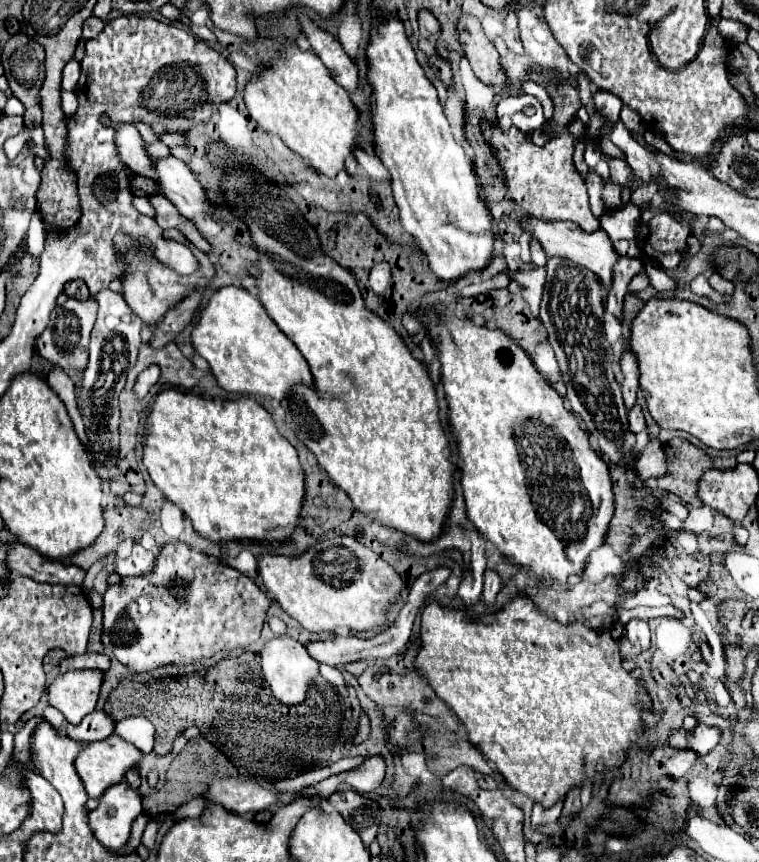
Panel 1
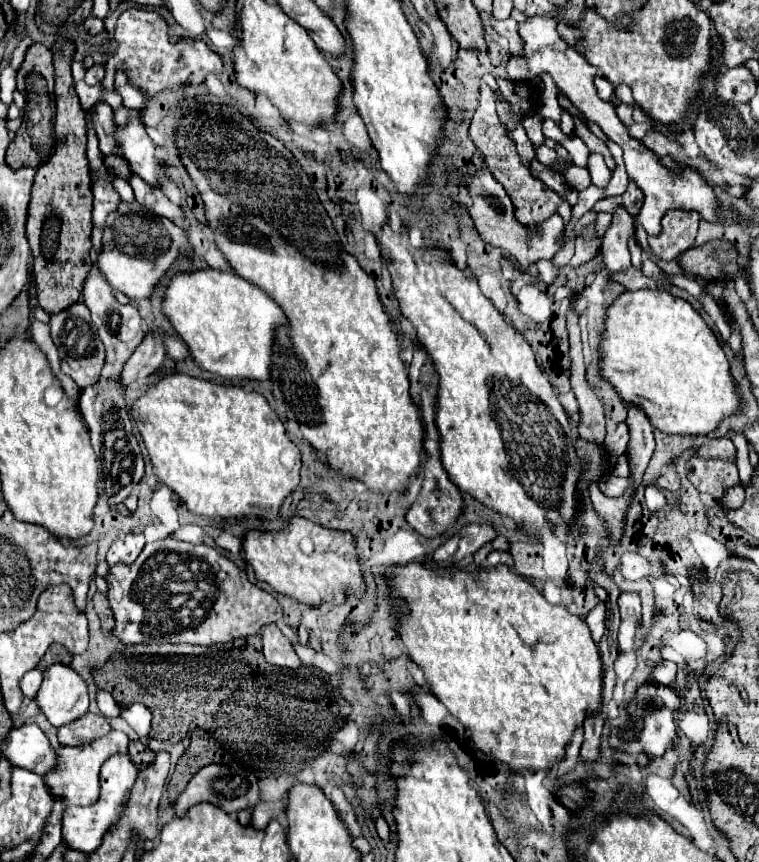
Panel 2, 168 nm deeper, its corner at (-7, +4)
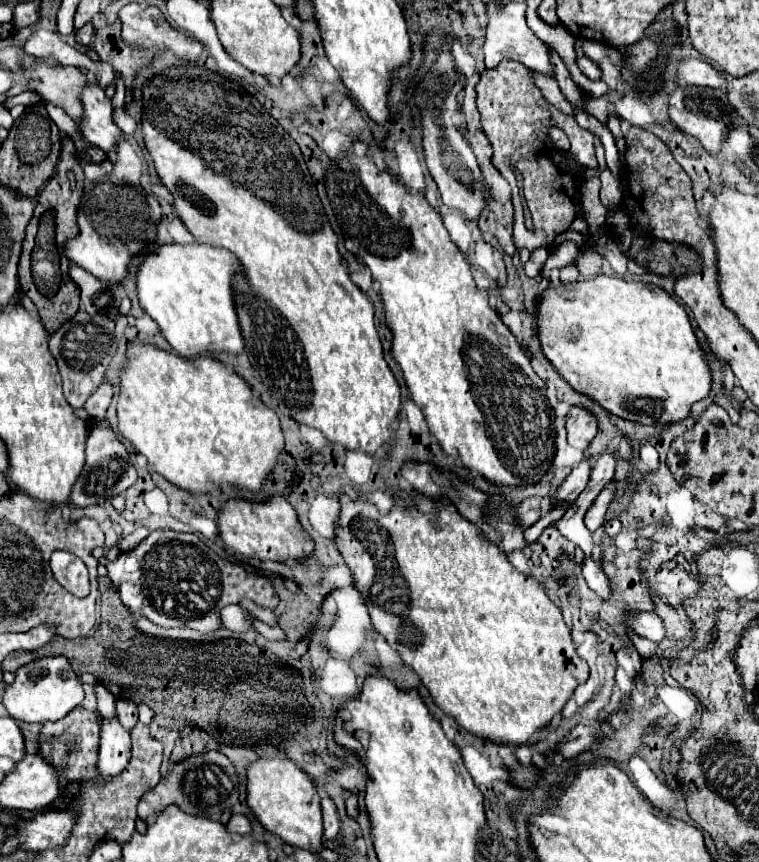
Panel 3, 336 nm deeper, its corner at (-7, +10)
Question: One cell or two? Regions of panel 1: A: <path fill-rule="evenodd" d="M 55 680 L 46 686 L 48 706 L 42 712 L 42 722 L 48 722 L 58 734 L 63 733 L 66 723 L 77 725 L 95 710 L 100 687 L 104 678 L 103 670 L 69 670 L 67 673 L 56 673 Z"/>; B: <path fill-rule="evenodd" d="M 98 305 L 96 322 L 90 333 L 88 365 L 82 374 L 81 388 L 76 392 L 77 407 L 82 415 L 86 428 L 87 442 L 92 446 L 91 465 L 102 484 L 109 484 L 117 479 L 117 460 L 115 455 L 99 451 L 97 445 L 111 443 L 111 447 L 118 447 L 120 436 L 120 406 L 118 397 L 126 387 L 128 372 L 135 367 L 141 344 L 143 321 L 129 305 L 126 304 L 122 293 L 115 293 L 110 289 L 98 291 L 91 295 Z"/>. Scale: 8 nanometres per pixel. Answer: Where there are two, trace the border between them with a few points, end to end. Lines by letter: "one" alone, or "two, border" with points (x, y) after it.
A: two, border (48, 705), (54, 706), (63, 715), (66, 722)
B: one

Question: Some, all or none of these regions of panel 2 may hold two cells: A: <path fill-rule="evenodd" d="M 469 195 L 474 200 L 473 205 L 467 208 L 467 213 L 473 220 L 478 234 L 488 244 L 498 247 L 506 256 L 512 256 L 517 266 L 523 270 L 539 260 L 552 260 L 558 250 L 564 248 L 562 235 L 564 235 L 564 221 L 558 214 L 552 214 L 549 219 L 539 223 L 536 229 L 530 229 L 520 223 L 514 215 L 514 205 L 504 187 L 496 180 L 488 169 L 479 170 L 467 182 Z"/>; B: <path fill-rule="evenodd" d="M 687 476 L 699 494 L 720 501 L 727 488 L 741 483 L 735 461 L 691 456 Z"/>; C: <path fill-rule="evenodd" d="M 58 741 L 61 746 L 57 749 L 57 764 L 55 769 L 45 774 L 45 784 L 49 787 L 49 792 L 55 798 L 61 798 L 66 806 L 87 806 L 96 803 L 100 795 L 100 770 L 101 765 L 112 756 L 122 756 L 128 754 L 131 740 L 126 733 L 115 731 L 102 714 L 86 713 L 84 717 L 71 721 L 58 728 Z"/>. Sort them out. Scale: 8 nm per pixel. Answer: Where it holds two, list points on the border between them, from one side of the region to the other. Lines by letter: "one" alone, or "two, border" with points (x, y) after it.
A: one
B: one
C: two, border (113, 730), (86, 744), (61, 746)

